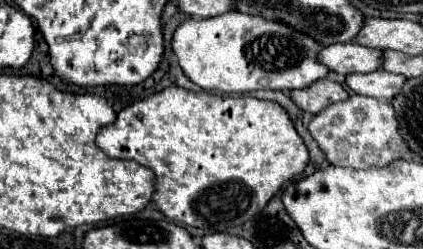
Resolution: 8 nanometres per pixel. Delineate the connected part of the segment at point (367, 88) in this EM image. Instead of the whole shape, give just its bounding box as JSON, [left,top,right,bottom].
[347,69,407,101]

